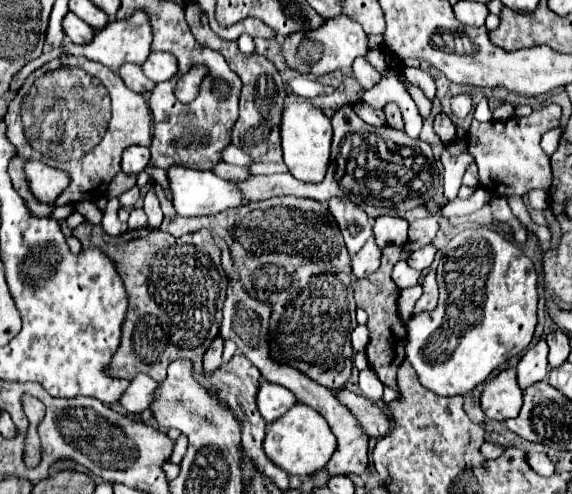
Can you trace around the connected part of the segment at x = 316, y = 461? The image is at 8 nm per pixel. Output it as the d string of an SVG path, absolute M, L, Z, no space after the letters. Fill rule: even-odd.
M304 403L294 405L284 417L280 417L280 421L270 423L264 439L266 455L290 475L314 475L316 471L324 469L334 449L336 437L332 435L328 423L320 413L316 413L312 407Z

